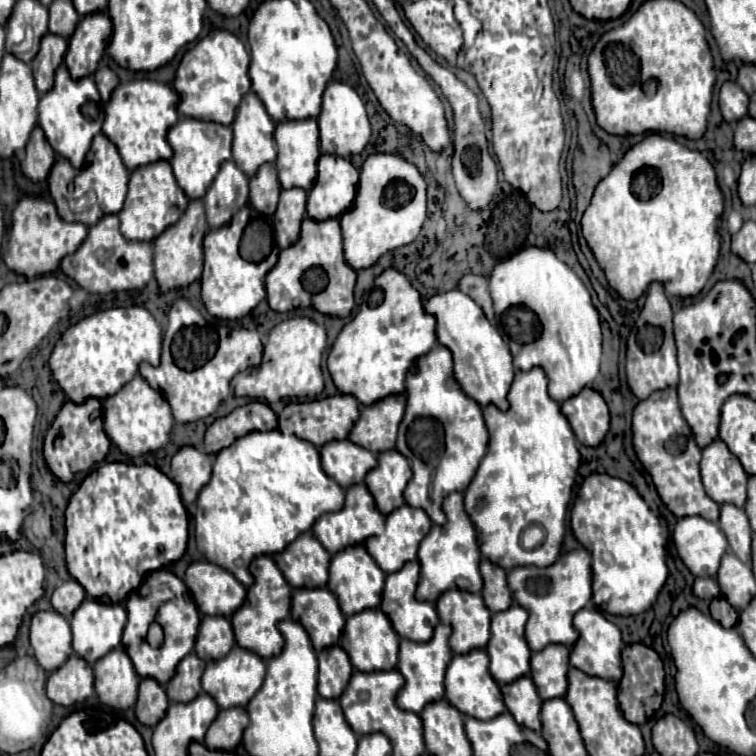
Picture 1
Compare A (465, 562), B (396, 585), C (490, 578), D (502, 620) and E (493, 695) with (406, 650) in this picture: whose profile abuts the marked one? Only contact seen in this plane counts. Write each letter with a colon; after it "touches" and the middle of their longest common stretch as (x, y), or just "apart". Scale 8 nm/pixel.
A: apart
B: touches (422, 641)
C: apart
D: apart
E: touches (444, 675)

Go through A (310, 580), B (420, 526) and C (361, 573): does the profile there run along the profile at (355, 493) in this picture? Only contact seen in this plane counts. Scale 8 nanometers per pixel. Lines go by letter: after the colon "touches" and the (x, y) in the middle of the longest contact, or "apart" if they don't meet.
A: touches (321, 543)
B: touches (378, 534)
C: touches (347, 546)

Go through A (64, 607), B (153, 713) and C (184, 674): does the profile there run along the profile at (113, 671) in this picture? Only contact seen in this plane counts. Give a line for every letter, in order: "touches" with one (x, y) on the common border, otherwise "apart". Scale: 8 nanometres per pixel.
A: apart
B: touches (137, 693)
C: apart

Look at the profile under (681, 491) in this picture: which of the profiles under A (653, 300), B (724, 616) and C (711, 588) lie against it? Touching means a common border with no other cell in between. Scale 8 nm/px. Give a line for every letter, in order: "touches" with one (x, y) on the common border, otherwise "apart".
A: touches (656, 390)
B: apart
C: apart

